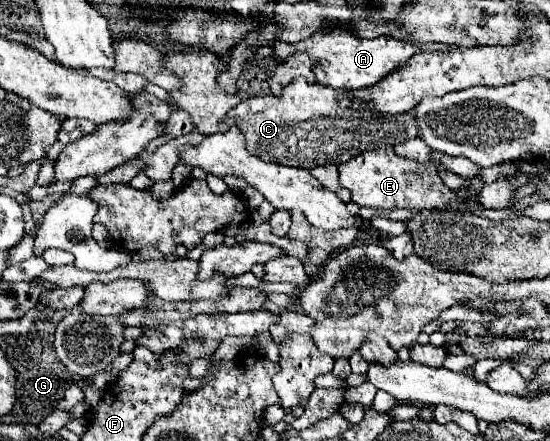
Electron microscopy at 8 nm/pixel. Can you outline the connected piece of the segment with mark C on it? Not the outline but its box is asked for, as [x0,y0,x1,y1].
[232,77,420,169]

